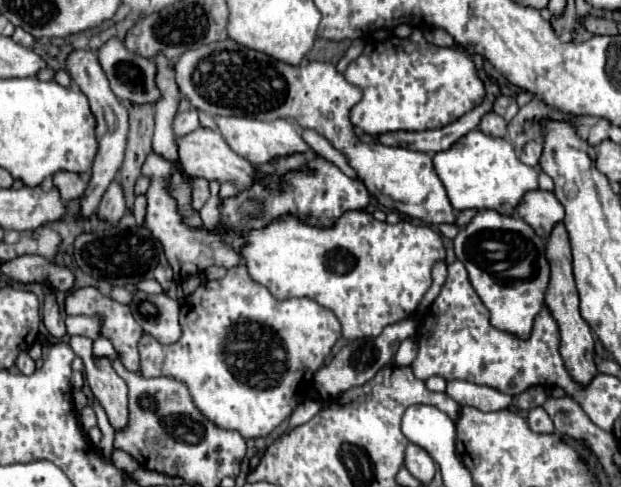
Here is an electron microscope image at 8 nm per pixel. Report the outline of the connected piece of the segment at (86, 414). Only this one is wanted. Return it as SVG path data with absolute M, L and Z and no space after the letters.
M84 406L84 408L80 410L80 422L82 422L82 428L84 428L84 430L96 426L96 414L94 414L94 410L92 410L90 406Z

